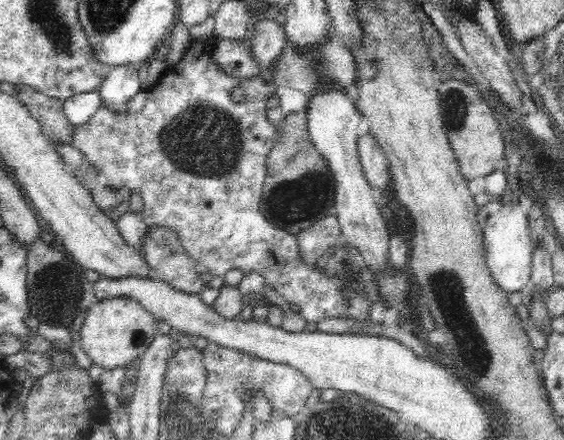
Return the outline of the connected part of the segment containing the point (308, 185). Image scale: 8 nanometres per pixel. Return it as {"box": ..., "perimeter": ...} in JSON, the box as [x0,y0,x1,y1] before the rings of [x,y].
{"box":[261,107,335,235],"perimeter":[[[307,107],[299,113],[291,113],[281,123],[275,145],[267,157],[267,177],[261,195],[261,213],[271,225],[299,235],[317,221],[329,217],[335,209],[335,179],[329,171],[325,157],[313,145],[307,121]]]}

